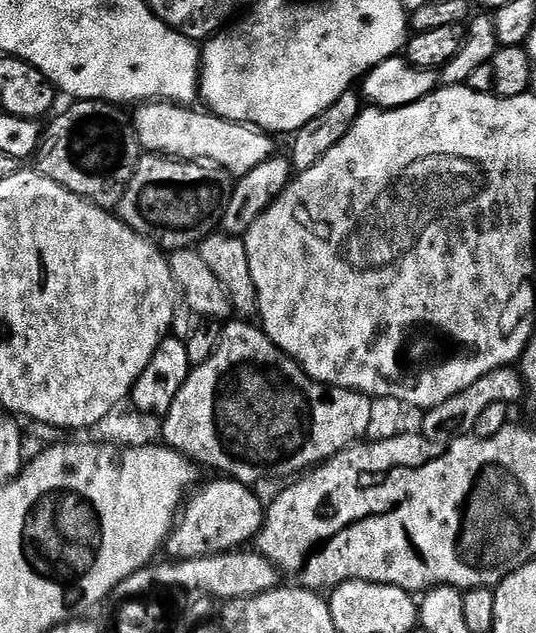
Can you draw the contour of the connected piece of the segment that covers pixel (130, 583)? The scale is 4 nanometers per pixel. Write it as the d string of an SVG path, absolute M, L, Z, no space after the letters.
M253 549L223 551L219 555L208 555L198 559L164 562L150 565L144 571L136 571L117 586L116 594L118 596L141 595L153 582L157 582L162 583L167 589L173 589L177 585L188 585L191 589L203 589L205 594L218 601L240 601L273 591L279 586L277 566Z

